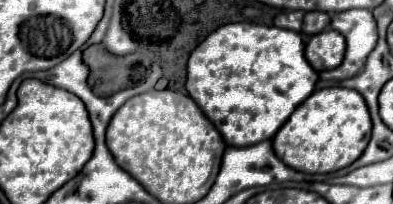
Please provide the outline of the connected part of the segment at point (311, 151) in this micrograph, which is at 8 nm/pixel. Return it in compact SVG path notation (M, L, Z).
M322 88L312 92L272 138L274 152L294 170L328 174L352 164L370 140L370 114L364 98L350 88Z

